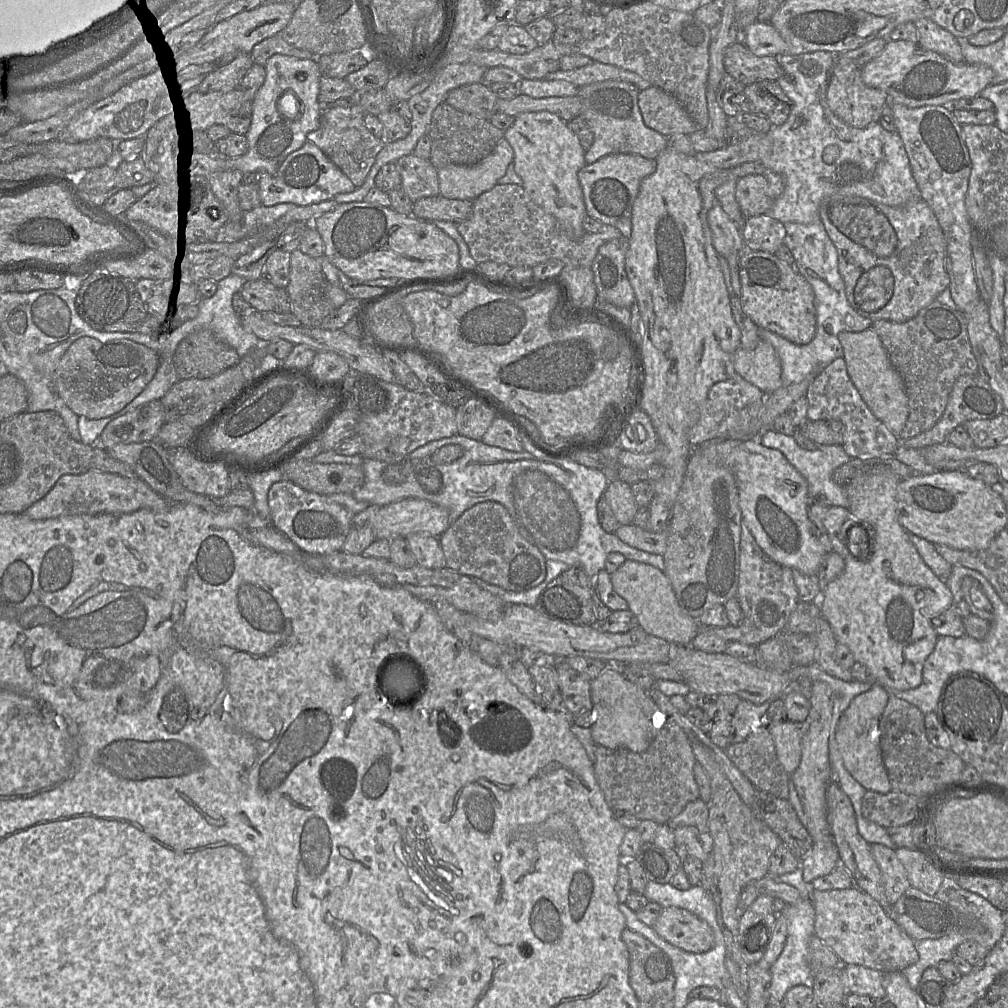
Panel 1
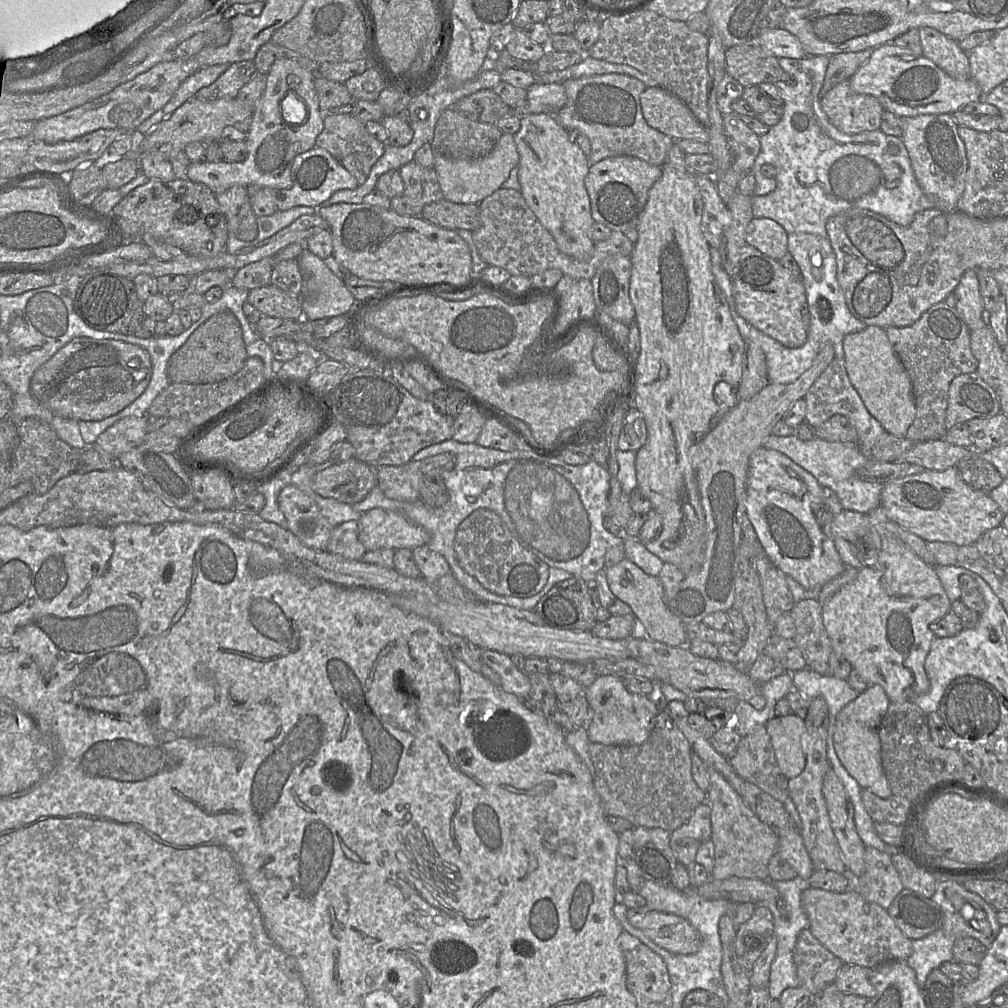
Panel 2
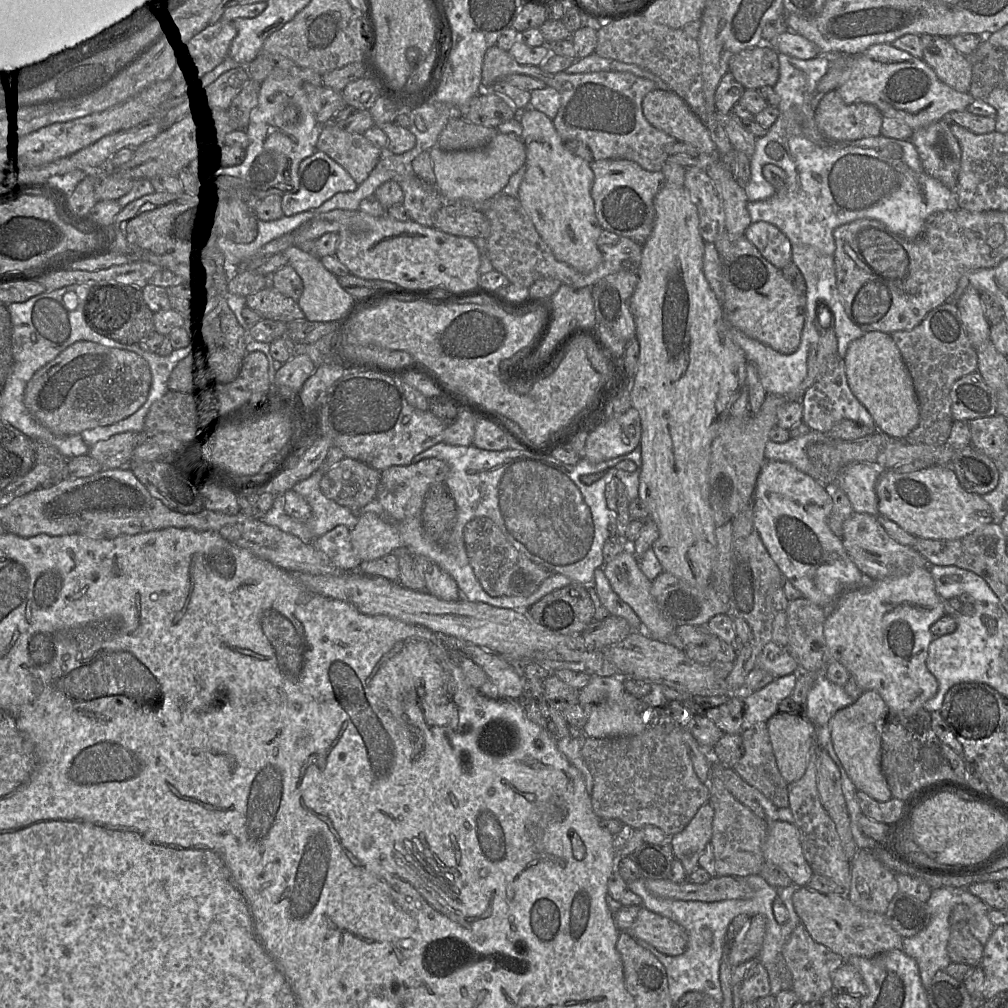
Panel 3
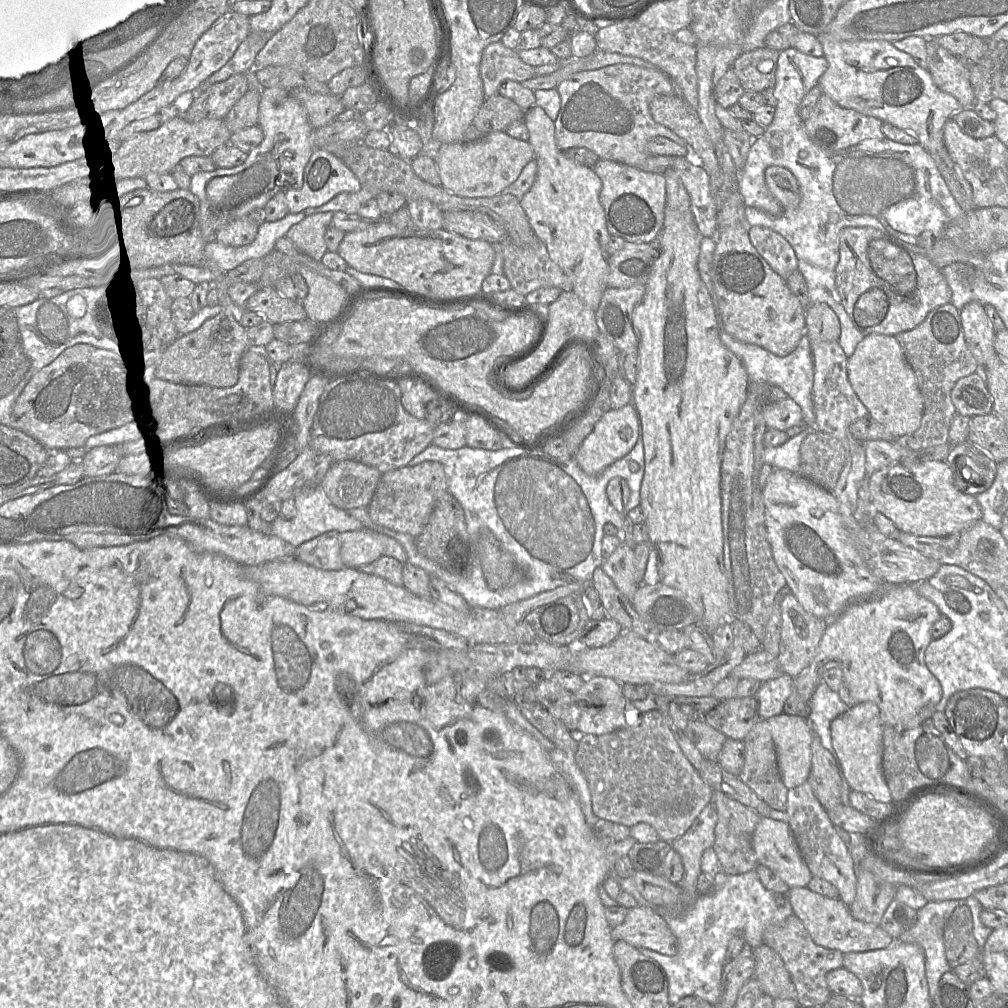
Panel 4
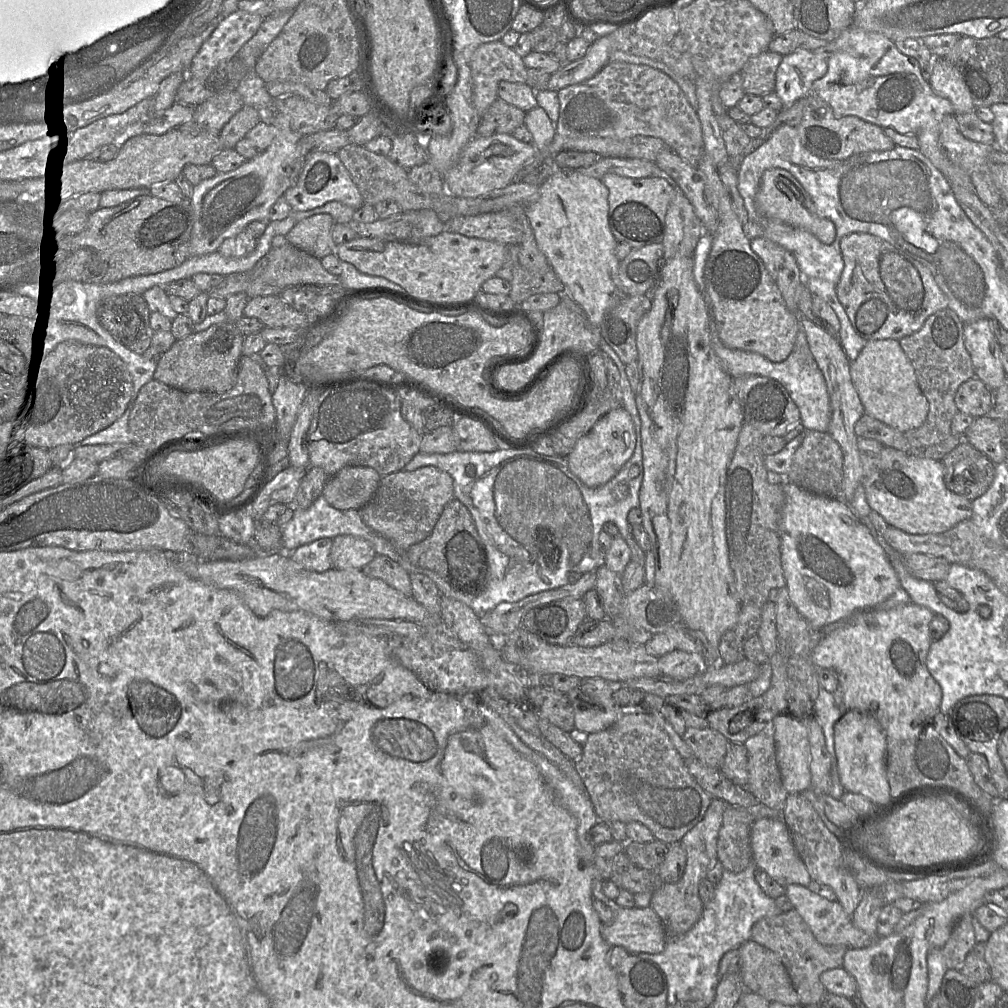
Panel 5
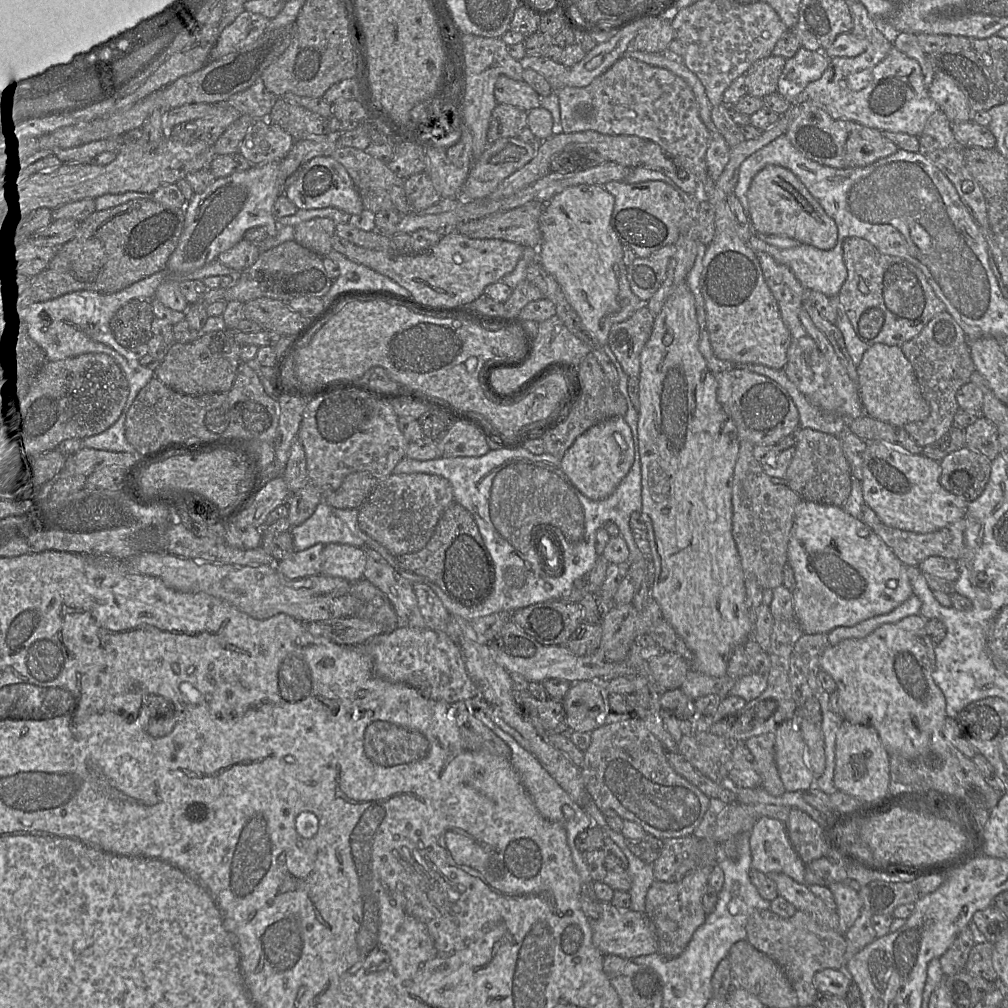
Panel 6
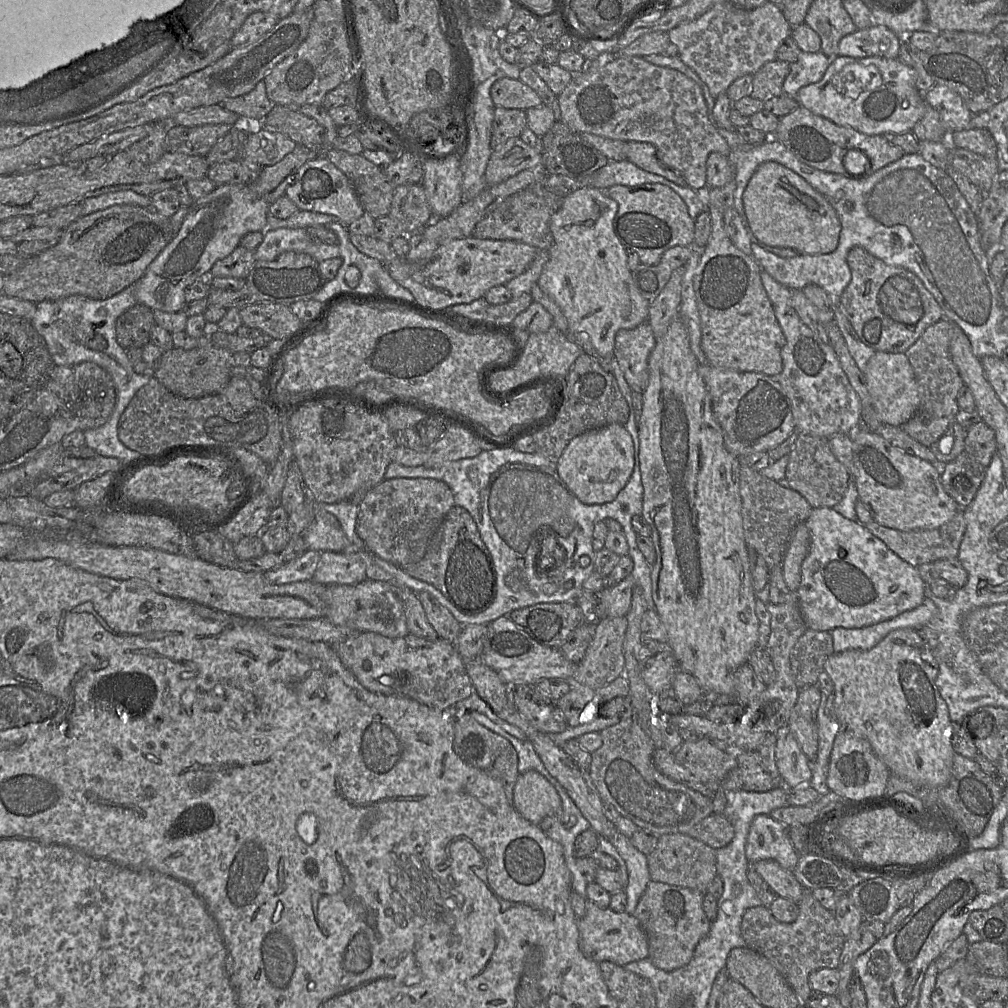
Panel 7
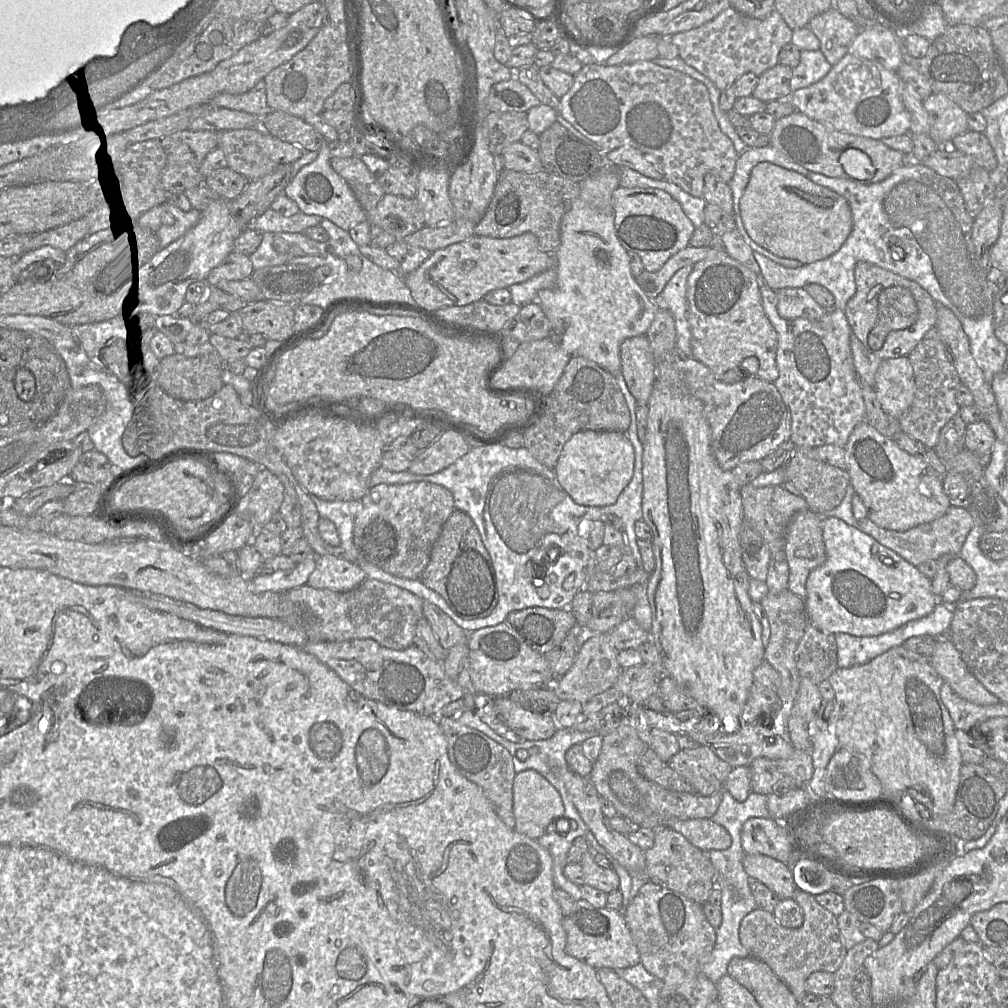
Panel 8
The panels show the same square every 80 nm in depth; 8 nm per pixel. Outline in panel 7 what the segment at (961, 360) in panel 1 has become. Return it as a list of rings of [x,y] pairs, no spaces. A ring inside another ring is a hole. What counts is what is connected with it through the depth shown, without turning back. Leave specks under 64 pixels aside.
[[[944,316],[926,328],[917,341],[905,352],[914,370],[921,402],[913,417],[900,427],[927,447],[930,447],[946,432],[950,424],[955,421],[956,414],[960,409],[957,395],[964,382],[950,353],[953,324],[955,323]]]

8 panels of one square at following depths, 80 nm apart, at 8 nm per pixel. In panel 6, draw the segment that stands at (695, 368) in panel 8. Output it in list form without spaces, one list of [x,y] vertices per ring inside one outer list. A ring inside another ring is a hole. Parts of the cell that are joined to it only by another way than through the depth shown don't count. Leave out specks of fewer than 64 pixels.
[[[747,368],[719,372],[716,379],[717,399],[737,427],[739,443],[746,440],[754,446],[776,445],[799,426],[799,412],[793,399],[776,381]]]

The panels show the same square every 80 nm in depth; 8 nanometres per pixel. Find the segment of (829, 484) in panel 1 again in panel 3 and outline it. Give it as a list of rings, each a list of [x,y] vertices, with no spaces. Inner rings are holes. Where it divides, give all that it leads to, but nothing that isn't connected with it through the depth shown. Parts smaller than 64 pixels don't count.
[[[811,430],[806,435],[790,438],[784,443],[769,440],[765,447],[765,460],[790,463],[821,483],[821,473],[810,462],[806,449],[813,443],[827,442],[830,439],[834,438],[831,438],[826,433]],[[850,463],[838,474],[837,484],[848,496],[856,513],[879,514],[875,486],[881,470],[876,463]]]

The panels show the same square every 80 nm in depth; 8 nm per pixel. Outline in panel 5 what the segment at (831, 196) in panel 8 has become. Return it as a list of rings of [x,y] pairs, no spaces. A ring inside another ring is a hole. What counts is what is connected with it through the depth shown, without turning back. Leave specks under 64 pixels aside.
[[[770,168],[763,172],[754,204],[761,215],[804,229],[812,233],[823,244],[829,245],[835,240],[836,228],[834,223],[818,214],[808,193],[798,180],[785,169]]]

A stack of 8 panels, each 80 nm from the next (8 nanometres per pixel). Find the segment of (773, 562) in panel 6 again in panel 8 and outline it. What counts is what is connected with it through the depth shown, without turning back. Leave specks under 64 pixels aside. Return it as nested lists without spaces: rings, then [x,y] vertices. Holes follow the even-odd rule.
[[[751,483],[741,487],[743,519],[752,524],[767,543],[771,557],[777,553],[785,553],[788,525],[800,511],[809,509],[806,500],[801,495],[795,495],[783,485],[756,488]]]

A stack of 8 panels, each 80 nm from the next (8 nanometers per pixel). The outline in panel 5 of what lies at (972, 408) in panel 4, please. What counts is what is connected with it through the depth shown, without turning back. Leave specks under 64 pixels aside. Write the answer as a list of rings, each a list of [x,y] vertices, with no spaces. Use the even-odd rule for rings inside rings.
[[[973,377],[959,386],[955,404],[960,412],[974,418],[984,416],[994,407],[993,394],[979,378]]]

